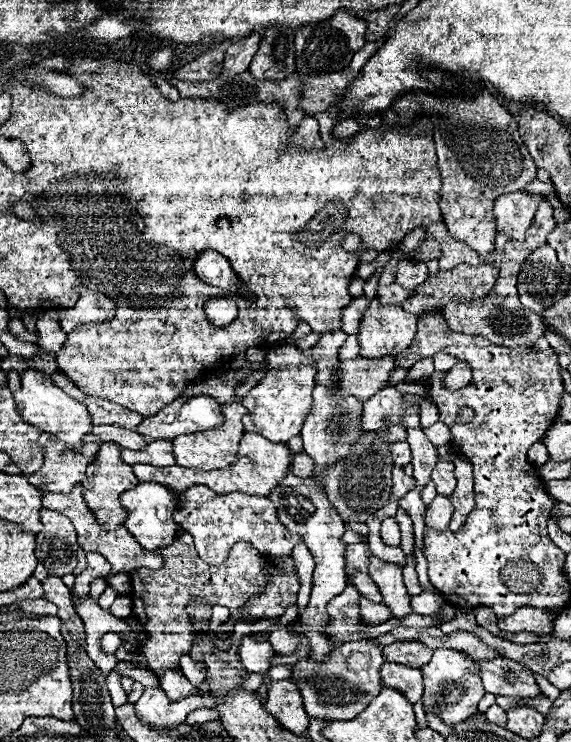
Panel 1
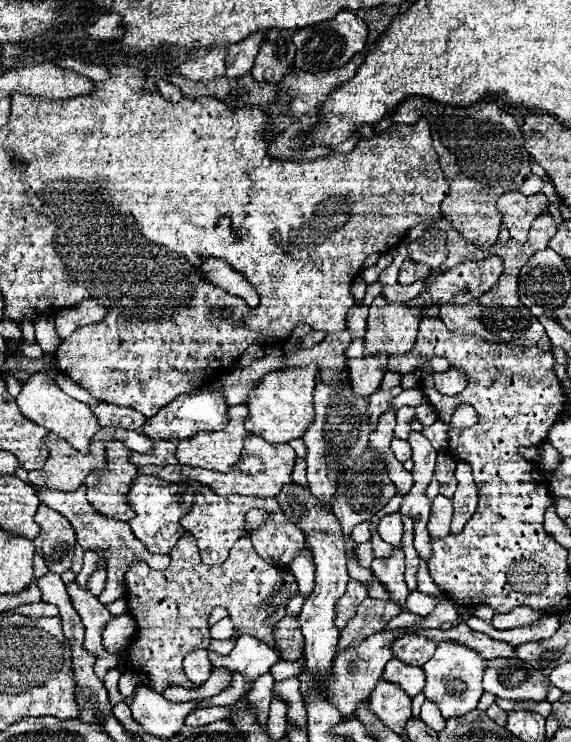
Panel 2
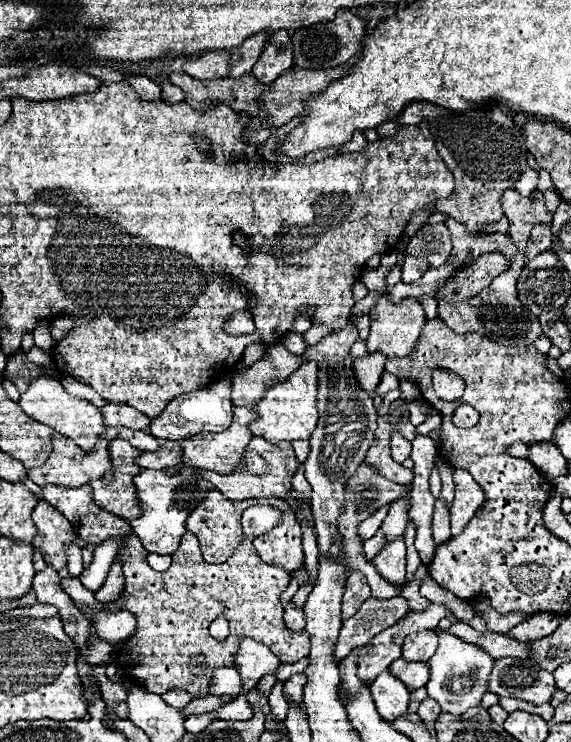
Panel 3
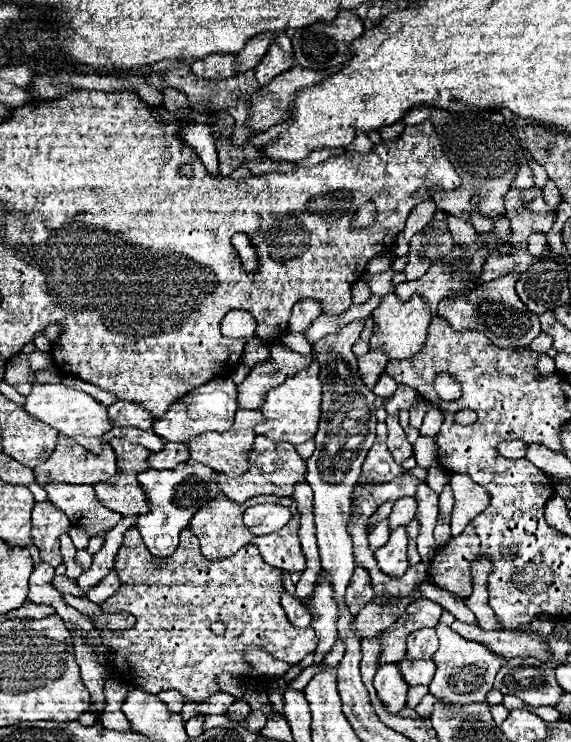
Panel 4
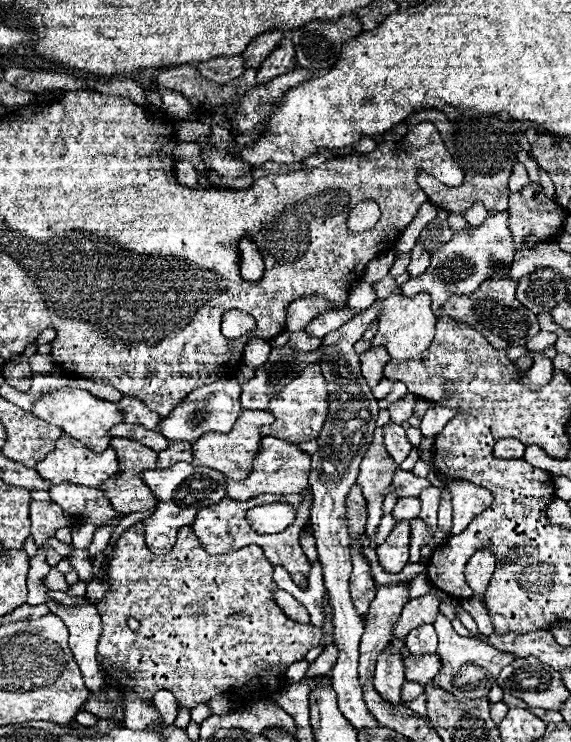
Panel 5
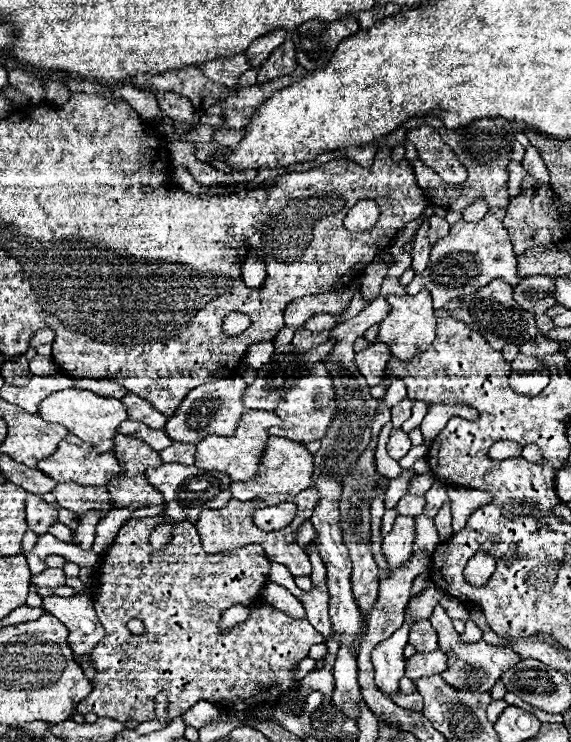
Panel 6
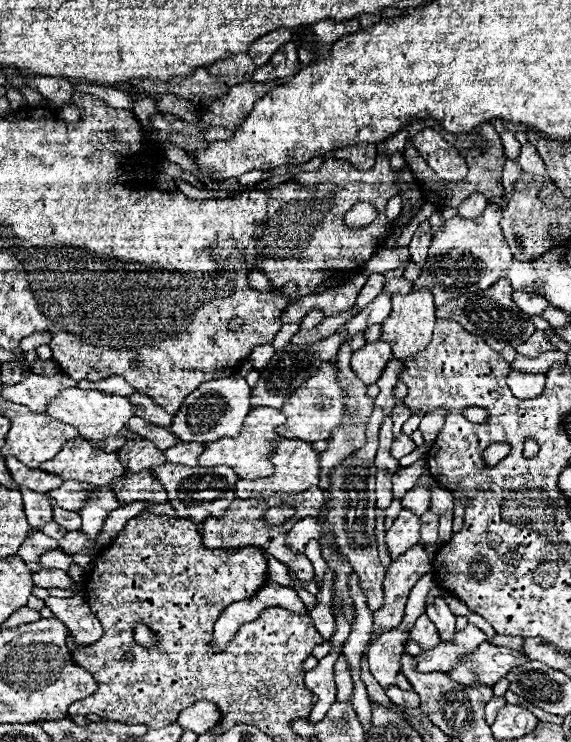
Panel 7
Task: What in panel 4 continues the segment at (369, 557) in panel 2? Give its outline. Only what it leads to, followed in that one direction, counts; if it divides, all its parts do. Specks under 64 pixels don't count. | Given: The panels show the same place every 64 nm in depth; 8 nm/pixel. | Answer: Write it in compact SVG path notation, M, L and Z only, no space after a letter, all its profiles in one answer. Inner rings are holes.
M388 520L380 522L374 526L374 530L368 534L368 546L372 552L376 552L380 546L384 546L388 542L388 536L390 536L390 530L388 530Z

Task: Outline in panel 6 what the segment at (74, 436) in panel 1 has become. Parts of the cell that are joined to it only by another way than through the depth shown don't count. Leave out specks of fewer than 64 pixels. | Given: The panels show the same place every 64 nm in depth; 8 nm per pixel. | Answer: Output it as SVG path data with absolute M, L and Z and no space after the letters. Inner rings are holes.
M66 388L66 390L50 394L48 398L44 398L40 402L36 414L40 418L44 418L46 422L66 426L70 430L70 434L88 442L98 454L112 450L112 440L116 436L116 428L118 428L120 422L124 422L128 418L120 400L102 398L102 396L96 396L90 390L78 390L78 388Z

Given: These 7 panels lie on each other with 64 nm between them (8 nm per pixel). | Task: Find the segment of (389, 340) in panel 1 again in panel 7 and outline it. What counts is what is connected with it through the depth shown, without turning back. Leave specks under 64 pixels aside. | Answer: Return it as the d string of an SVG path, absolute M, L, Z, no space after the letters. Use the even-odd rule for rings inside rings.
M418 290L412 294L396 294L392 296L392 316L388 316L382 322L382 336L380 340L388 342L392 346L394 358L404 360L416 352L422 352L430 340L432 340L432 330L436 324L436 316L434 316L434 298L428 290Z

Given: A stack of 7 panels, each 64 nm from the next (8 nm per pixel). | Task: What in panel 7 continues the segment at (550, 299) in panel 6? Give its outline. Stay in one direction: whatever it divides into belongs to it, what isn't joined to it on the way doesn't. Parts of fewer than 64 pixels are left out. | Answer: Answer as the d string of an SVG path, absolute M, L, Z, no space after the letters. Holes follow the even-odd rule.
M514 290L512 300L518 304L520 310L528 312L528 316L538 316L550 306L550 302L544 296L536 292L526 292L526 290Z

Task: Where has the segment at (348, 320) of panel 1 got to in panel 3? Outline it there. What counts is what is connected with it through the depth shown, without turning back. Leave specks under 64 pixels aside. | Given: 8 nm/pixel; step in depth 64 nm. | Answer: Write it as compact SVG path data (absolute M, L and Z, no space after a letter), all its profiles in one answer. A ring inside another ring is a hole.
M362 314L362 316L354 316L352 318L352 324L358 328L358 336L362 340L366 340L368 336L368 328L370 328L370 320L368 320L368 314Z

